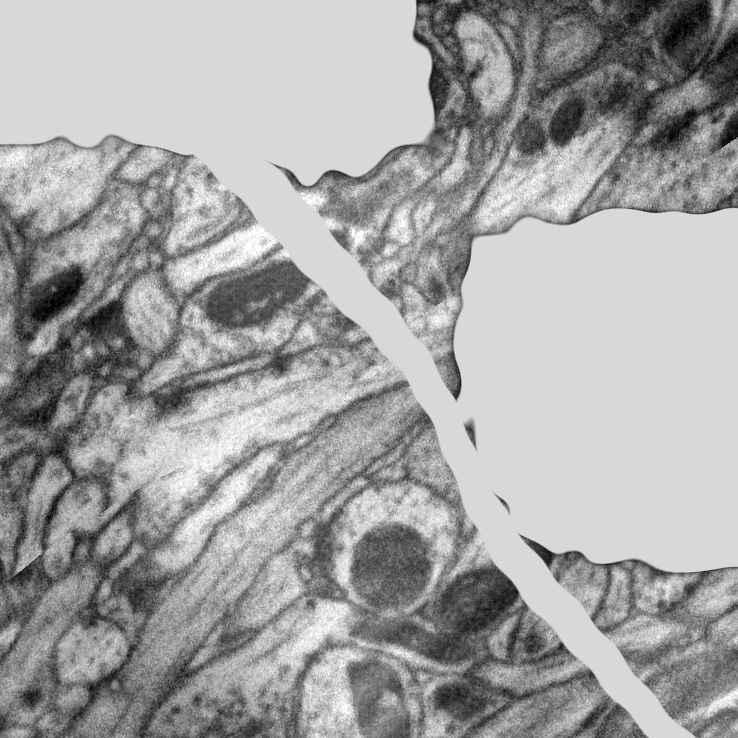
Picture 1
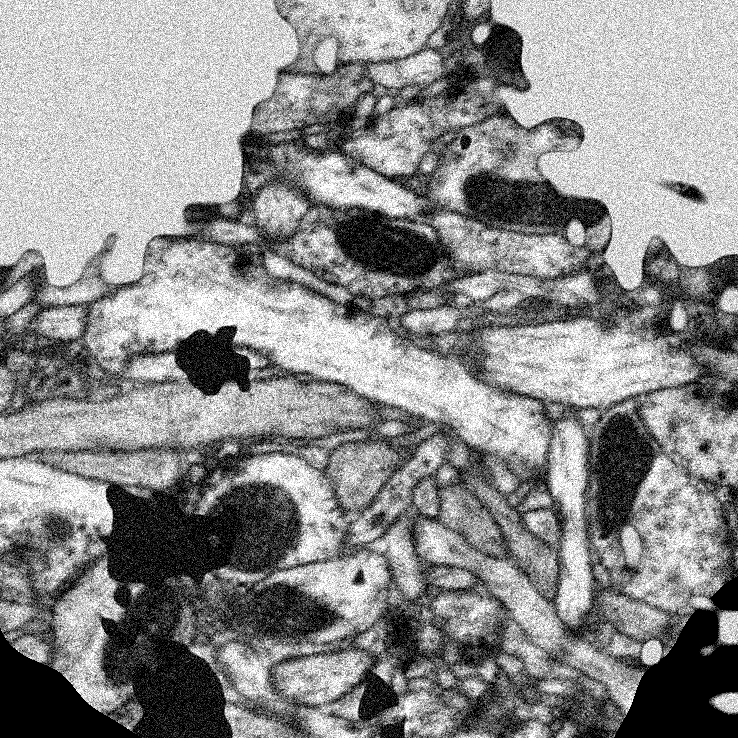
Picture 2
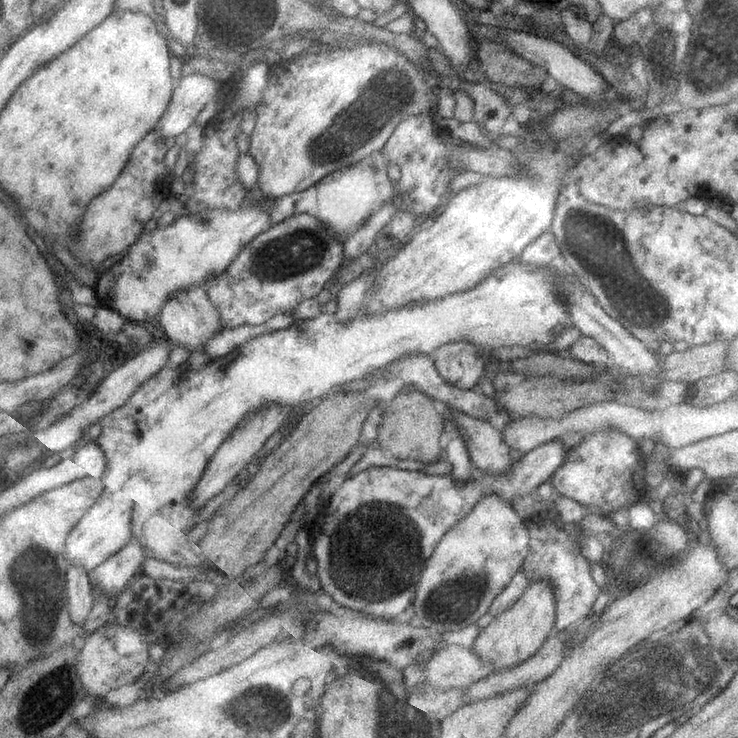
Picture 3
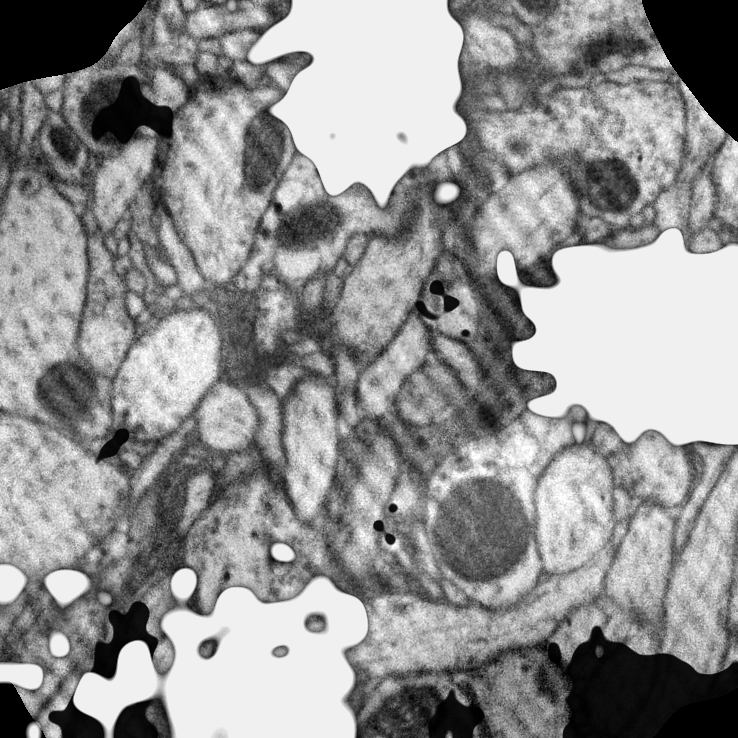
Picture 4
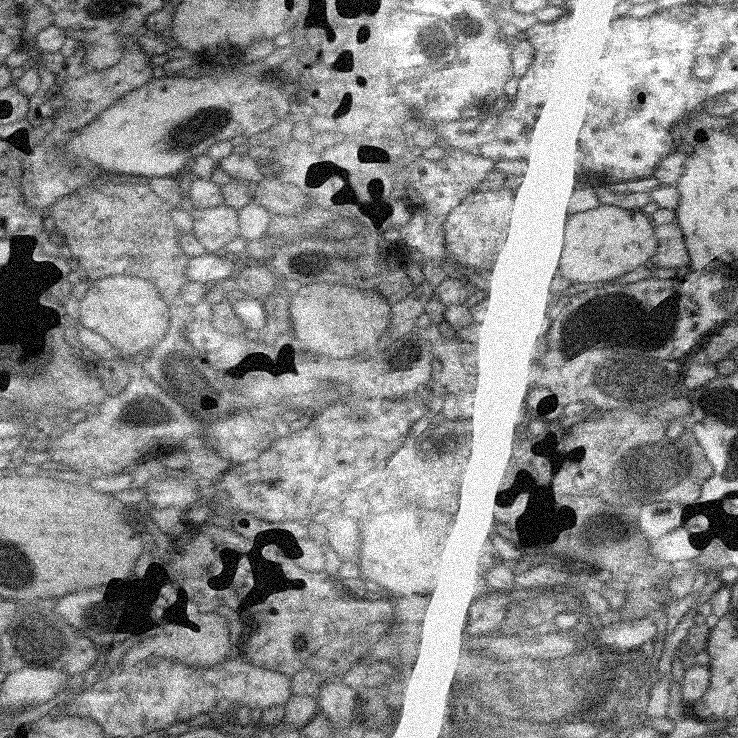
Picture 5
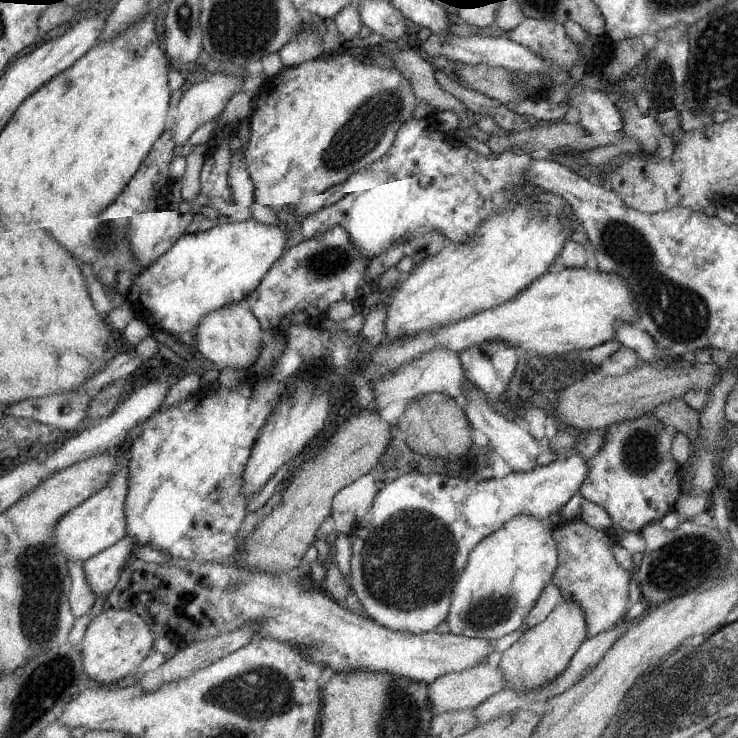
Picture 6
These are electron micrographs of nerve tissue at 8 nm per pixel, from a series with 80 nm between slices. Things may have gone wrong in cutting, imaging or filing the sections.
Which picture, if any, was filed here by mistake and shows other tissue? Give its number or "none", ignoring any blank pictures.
5

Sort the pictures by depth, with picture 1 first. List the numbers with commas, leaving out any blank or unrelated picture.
1, 2, 3, 6, 4

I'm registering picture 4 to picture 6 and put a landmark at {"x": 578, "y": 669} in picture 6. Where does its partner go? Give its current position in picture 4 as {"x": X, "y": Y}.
{"x": 680, "y": 548}

